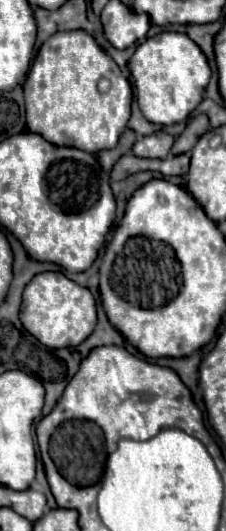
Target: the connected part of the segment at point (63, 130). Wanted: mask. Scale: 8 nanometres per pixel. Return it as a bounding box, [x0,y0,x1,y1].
[22,29,132,153]

